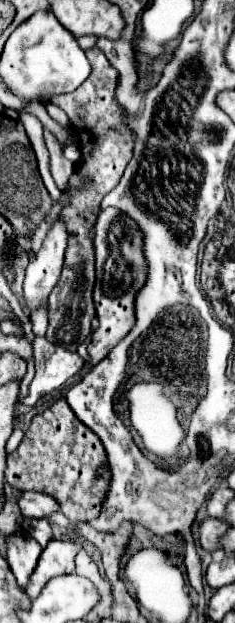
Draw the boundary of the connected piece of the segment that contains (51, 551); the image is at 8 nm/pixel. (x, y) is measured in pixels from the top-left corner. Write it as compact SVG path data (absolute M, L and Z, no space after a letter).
M51 540L47 548L43 550L43 556L39 558L39 564L33 572L31 584L27 594L31 600L35 600L41 594L41 588L53 578L61 574L75 572L75 556L81 550L77 542L63 542L63 540Z

